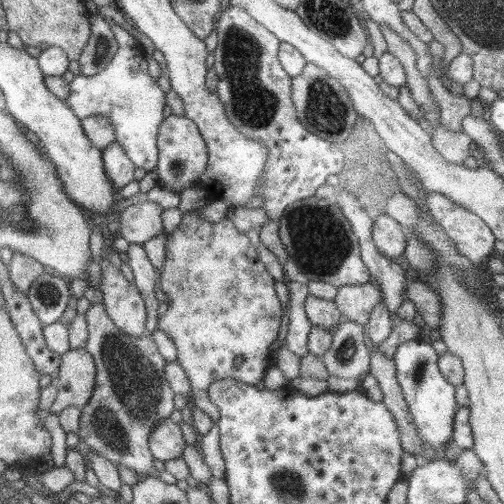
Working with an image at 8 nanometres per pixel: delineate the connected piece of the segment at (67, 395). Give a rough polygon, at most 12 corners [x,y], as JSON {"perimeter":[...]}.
{"perimeter":[[85,346],[61,355],[48,413],[84,408],[95,385]]}

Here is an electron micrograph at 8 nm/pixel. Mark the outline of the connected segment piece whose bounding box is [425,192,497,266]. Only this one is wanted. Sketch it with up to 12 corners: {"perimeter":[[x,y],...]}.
{"perimeter":[[439,192],[427,208],[458,254],[476,266],[497,256],[482,219]]}

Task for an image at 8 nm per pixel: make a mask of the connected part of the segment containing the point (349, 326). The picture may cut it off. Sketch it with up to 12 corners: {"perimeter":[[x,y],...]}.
{"perimeter":[[342,319],[322,359],[332,376],[368,374],[363,325]]}

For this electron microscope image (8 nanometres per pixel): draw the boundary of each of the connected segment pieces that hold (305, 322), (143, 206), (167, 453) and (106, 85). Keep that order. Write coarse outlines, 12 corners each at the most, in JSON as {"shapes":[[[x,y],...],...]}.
{"shapes":[[[307,285],[289,290],[285,347],[302,358],[313,327],[305,311]],[[143,198],[123,211],[118,235],[142,245],[163,233],[163,209]],[[166,418],[150,434],[154,458],[180,458],[186,442],[179,424]],[[139,41],[99,74],[74,76],[66,103],[104,115],[135,166],[154,171],[165,93]]]}

